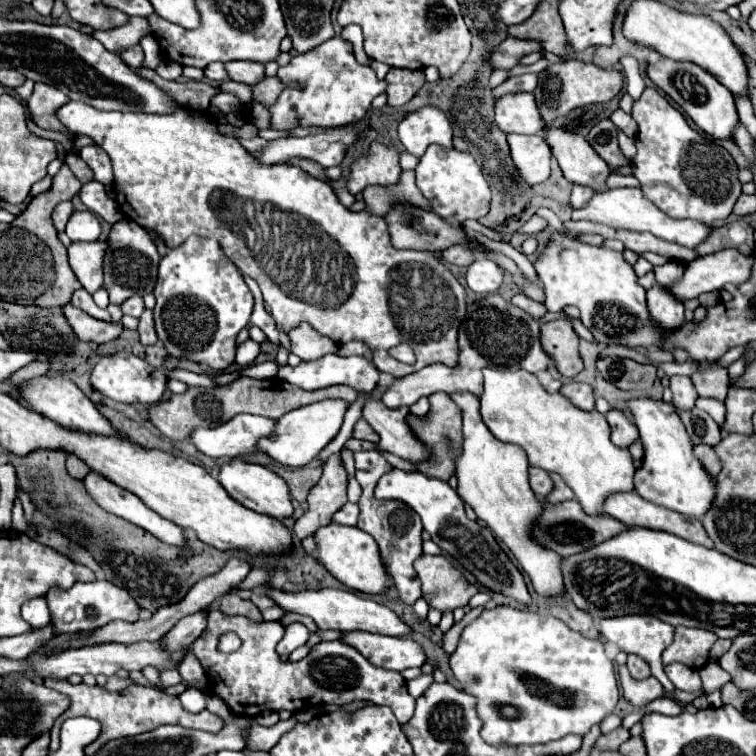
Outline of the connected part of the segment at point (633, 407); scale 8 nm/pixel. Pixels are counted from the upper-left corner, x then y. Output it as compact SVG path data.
M639 397L627 401L627 407L633 415L633 421L641 433L641 443L645 449L643 465L635 473L635 491L657 505L663 505L671 511L703 517L715 497L715 481L707 475L701 463L693 455L689 435L671 403L655 401L649 397Z

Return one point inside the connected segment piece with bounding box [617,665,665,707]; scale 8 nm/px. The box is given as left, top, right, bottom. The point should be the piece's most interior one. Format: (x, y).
(638, 693)

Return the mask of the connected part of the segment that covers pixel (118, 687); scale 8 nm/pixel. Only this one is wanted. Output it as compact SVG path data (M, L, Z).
M113 675L113 677L109 677L109 679L107 679L107 683L103 685L103 689L111 691L111 693L113 693L113 691L123 691L123 689L125 689L125 687L129 687L131 683L133 683L131 679L123 681L123 679L119 679L119 677L115 677L115 675Z

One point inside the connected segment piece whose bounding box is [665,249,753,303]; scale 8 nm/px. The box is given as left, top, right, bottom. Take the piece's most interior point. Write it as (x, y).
(709, 273)

